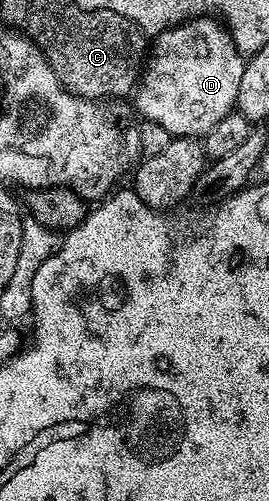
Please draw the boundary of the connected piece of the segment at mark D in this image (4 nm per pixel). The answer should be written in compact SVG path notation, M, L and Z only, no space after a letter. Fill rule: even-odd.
M190 18L185 21L184 24L177 24L173 28L166 28L165 31L158 34L158 36L152 37L151 40L151 47L148 49L147 52L147 59L143 65L144 71L142 71L139 77L139 83L135 89L135 97L137 96L137 108L142 113L140 114L144 119L150 120L151 122L157 122L159 126L163 126L163 130L167 130L169 132L170 137L192 137L192 138L201 138L204 137L206 132L209 132L213 129L221 119L227 115L228 112L234 111L237 106L237 95L239 94L239 81L243 79L243 70L245 69L245 62L246 57L238 51L237 47L235 46L233 39L229 37L229 29L225 27L224 23L218 22L216 19L213 18Z

